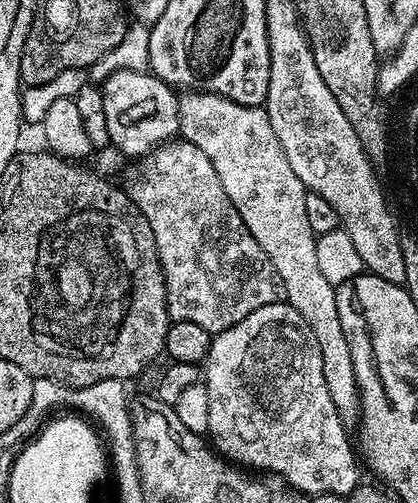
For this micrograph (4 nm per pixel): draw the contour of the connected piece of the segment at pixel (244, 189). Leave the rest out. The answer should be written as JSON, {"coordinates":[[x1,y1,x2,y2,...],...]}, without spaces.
{"coordinates":[[186,90,178,96,178,112,180,115,180,132,190,140,208,158,212,158,212,166,216,166,216,174,220,174,220,182,224,182,224,190,228,198,232,198,238,212,244,218,244,226,264,246,264,254,276,266,278,276,282,279,282,291,285,303,292,305,312,326,312,334,316,334,316,342,320,342,320,356,324,358,324,380,328,382,328,392,332,394,332,402,336,402,336,412,340,414,340,422,348,430,359,427,362,414,362,399,358,393,356,366,352,358,352,346,348,346,348,338,344,338,344,326,340,326,340,310,336,306,336,285,324,278,316,259,316,242,318,236,308,222,308,206,306,205,307,189,300,178,296,178,292,165,280,146,280,138,276,138,276,130,272,130,272,122,268,118,265,107,249,108,246,104,234,102,215,92]]}

